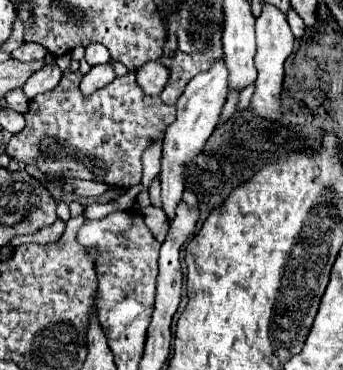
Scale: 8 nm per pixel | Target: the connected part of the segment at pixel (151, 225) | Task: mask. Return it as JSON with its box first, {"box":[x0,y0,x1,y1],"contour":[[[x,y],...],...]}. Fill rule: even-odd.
{"box":[132,205,168,243],"contour":[[[134,205],[134,207],[132,207],[132,211],[140,213],[140,215],[144,217],[144,221],[146,221],[148,229],[152,231],[154,239],[162,243],[162,241],[164,241],[164,237],[166,237],[166,233],[168,233],[166,213],[164,213],[162,209],[158,209],[158,207],[152,207],[152,205],[148,205],[148,207],[138,207],[138,205]]]}

